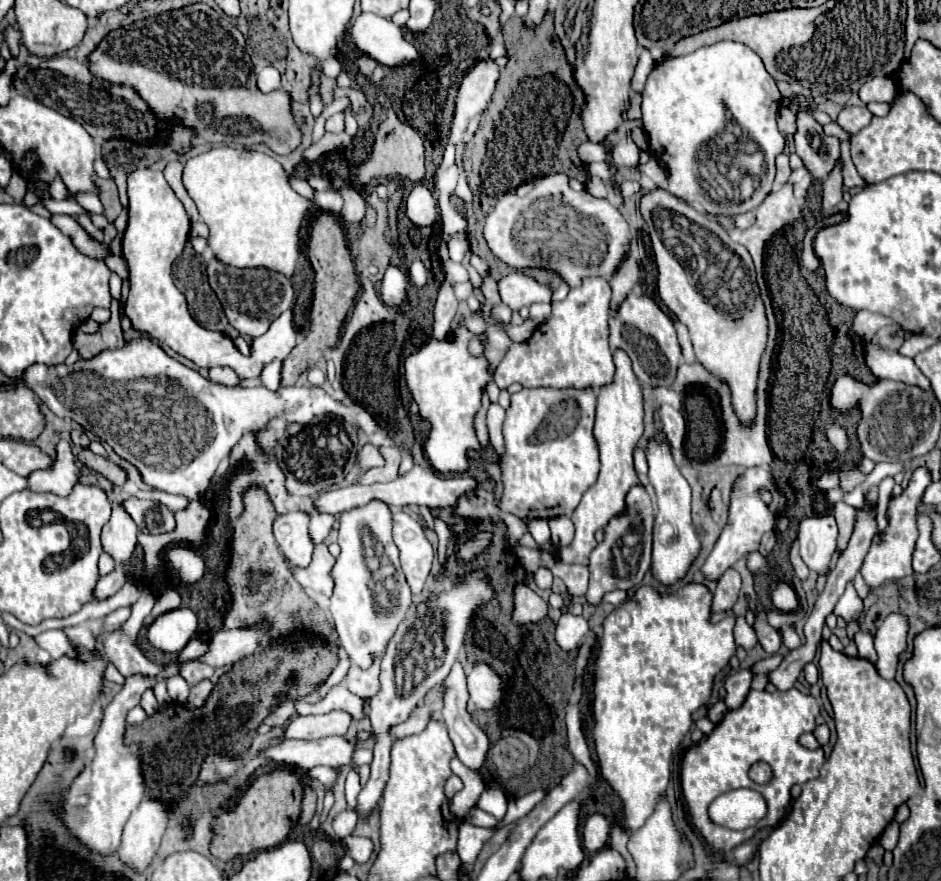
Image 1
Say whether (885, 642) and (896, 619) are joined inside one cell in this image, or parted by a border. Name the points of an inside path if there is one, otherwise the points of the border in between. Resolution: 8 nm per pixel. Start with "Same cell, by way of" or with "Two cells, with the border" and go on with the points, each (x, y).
Same cell, by way of (887, 631)

